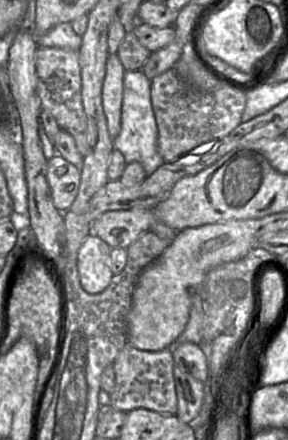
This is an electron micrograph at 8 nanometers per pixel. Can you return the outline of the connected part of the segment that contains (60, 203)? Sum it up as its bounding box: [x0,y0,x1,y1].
[47,154,81,212]

